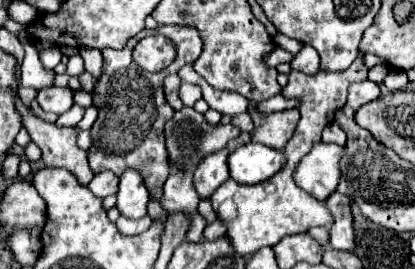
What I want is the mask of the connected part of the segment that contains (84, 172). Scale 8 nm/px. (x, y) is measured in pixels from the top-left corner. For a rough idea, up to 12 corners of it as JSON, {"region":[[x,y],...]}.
{"region":[[16,96],[32,142],[46,166],[70,170],[80,184],[94,172],[78,132],[38,118]]}

